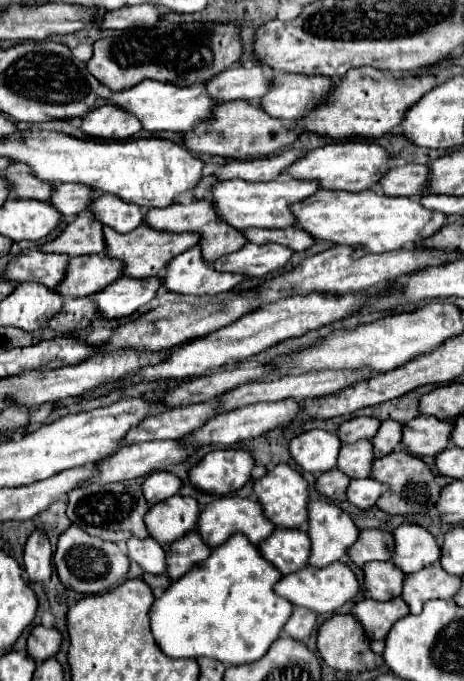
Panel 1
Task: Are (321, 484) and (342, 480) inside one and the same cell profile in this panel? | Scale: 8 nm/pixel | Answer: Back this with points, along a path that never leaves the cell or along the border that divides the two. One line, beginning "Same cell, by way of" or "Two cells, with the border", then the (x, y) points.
Same cell, by way of (331, 479)

